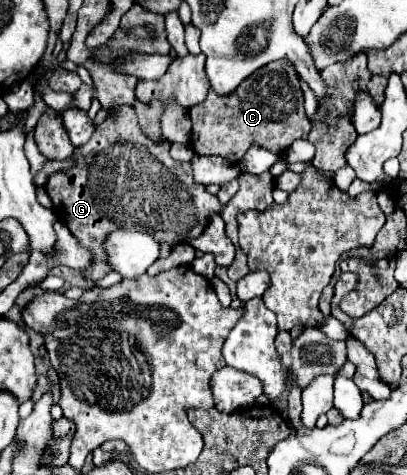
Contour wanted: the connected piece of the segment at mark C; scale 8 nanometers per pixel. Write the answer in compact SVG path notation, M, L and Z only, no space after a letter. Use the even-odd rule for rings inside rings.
M288 59L260 67L230 95L216 95L210 89L206 101L190 109L190 119L192 129L196 125L196 137L190 133L192 149L200 155L220 155L230 163L238 163L252 143L282 155L296 139L308 137L310 133L300 77Z

